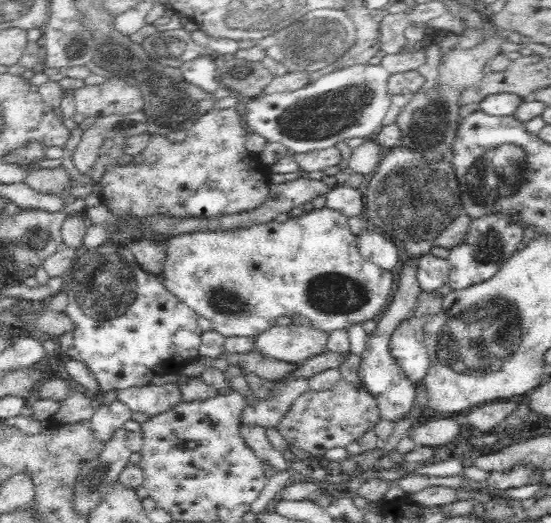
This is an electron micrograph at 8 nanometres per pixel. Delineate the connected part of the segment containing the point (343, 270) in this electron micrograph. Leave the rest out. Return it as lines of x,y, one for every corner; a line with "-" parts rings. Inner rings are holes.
327,206
292,216
285,222
273,220
229,231
179,234
169,238
165,244
166,258
161,273
164,288
195,310
199,317
209,319
213,330
225,338
257,338
276,327
277,317
291,317
292,313
309,319
314,329
324,333
346,329
369,319
376,320
385,307
396,277
396,272
361,257
348,217

